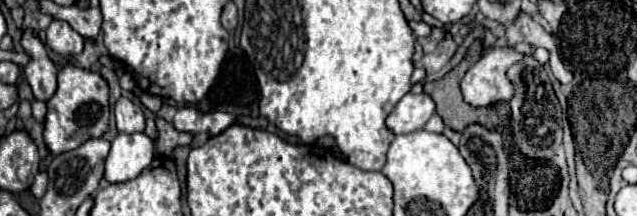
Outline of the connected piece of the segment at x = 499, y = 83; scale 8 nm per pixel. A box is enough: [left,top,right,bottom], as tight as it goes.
[461,48,523,106]

